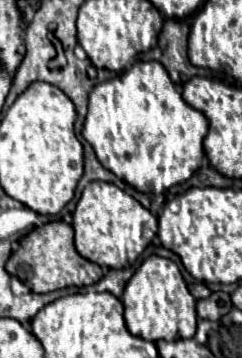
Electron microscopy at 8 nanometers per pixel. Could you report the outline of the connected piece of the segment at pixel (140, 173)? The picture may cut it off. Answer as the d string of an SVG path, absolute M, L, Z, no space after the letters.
M137 61L115 79L93 87L81 135L105 169L141 193L159 195L201 167L207 117L183 101L159 61Z

